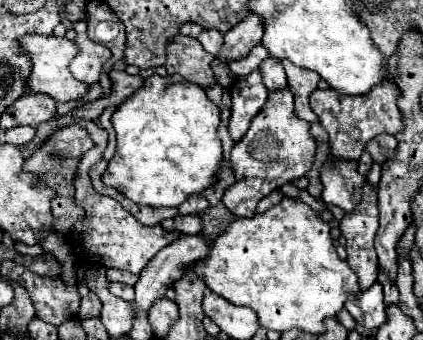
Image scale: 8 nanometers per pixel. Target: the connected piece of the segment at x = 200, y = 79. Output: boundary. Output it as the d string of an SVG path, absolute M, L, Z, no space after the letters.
M177 35L177 39L167 47L165 69L169 75L177 73L191 83L207 87L215 83L215 77L209 65L213 59L215 57L207 53L197 39Z

